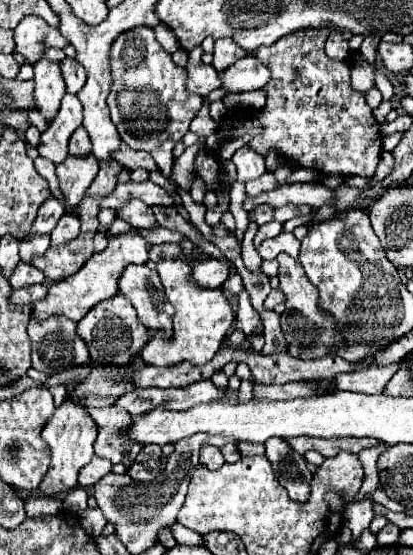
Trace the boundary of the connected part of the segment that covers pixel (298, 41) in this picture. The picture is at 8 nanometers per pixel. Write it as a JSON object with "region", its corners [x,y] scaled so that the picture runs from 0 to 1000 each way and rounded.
{"region":[[[724,54],[724,61],[695,61],[695,68],[676,68],[661,83],[627,86],[617,101],[642,112],[656,126],[656,148],[642,155],[646,162],[646,191],[632,202],[564,202],[554,205],[525,241],[540,256],[579,249],[588,241],[613,241],[603,256],[627,277],[646,277],[651,267],[666,267],[695,292],[709,292],[734,303],[753,303],[772,314],[816,314],[816,317],[889,317],[898,321],[918,295],[923,277],[923,238],[918,223],[903,209],[903,198],[884,184],[884,169],[850,159],[845,115],[831,108],[792,105],[782,83],[797,65],[797,54]]]}

